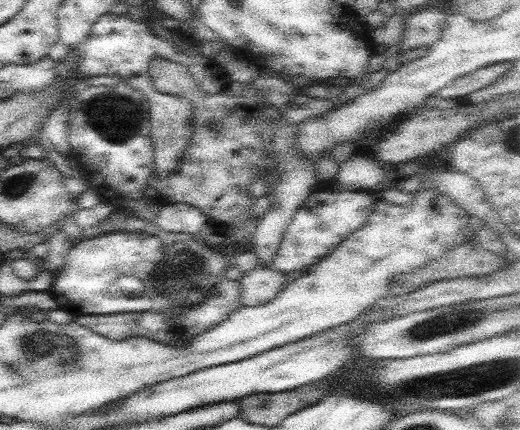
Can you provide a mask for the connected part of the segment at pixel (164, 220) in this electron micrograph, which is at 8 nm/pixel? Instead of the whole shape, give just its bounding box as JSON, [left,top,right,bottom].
[154,204,206,235]

